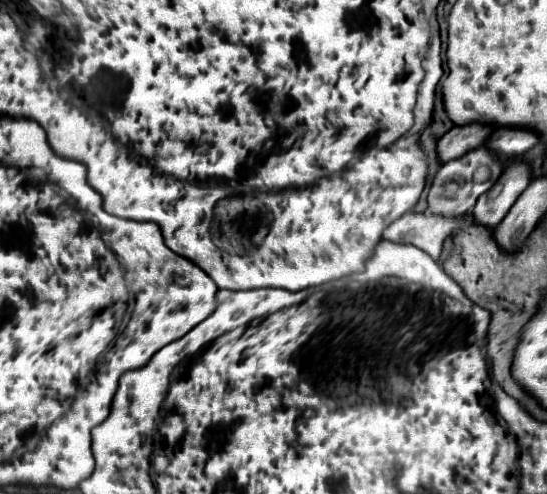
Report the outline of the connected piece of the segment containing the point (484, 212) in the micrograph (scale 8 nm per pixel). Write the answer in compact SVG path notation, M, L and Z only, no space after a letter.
M519 161L507 167L503 175L497 179L497 183L477 199L477 205L473 207L475 221L485 227L499 225L501 219L511 209L511 205L517 201L517 197L525 191L529 181L531 181L529 163Z

